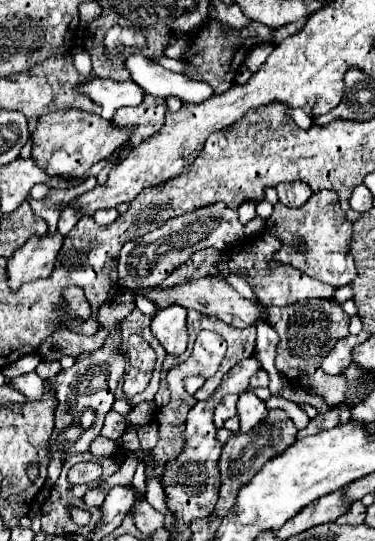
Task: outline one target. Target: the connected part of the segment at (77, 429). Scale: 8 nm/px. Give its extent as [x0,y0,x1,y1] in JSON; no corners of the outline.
[44,330,124,488]

